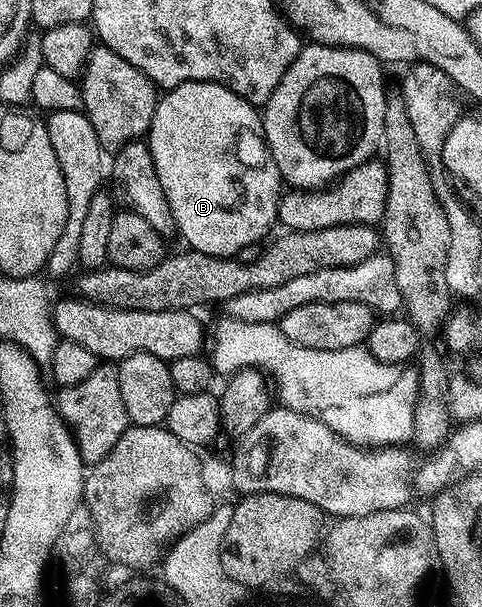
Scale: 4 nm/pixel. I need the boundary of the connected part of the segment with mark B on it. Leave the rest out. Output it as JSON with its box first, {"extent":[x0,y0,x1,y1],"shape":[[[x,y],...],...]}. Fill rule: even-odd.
{"extent":[149,80,281,258],"shape":[[[194,80],[164,91],[158,97],[155,105],[155,113],[153,114],[153,122],[149,133],[149,143],[153,154],[153,162],[157,166],[157,178],[161,178],[161,190],[165,190],[165,198],[169,202],[169,210],[175,219],[178,235],[180,237],[183,235],[187,239],[186,247],[188,249],[201,254],[209,254],[210,256],[235,258],[238,257],[243,247],[260,243],[264,239],[262,236],[270,230],[271,223],[273,225],[276,223],[279,214],[279,201],[281,199],[281,191],[279,192],[281,177],[277,170],[277,162],[271,157],[271,149],[268,148],[267,142],[263,138],[263,121],[256,105],[251,104],[245,98],[241,98],[233,90],[229,90],[220,84]]]}

